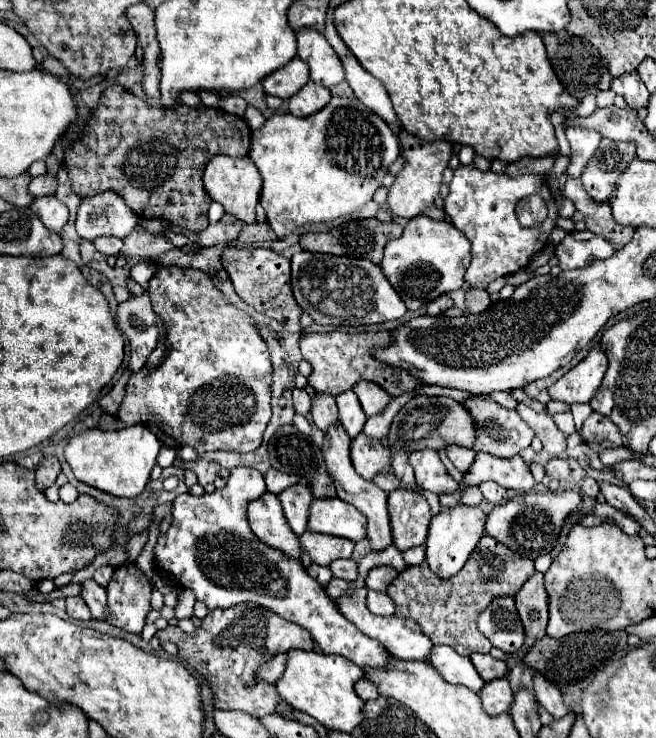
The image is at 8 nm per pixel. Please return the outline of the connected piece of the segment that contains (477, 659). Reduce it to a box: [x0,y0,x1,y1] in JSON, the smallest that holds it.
[470,653,508,683]

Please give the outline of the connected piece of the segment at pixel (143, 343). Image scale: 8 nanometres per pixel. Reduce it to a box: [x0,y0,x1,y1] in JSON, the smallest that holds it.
[116,293,160,375]

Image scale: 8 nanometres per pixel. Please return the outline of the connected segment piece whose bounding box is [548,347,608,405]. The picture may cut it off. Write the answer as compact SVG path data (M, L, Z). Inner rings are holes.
M594 347L574 369L562 375L554 385L548 387L552 401L562 401L566 405L588 403L600 389L602 377L606 373L608 359L600 347Z

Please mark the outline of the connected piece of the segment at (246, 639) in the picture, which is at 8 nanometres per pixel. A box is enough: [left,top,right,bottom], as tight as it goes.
[156,603,314,717]

